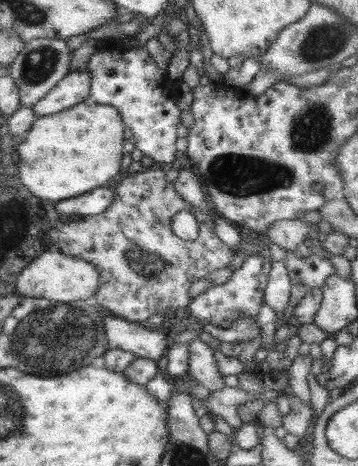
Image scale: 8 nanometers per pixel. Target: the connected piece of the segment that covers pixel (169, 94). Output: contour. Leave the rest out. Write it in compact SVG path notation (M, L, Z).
M123 46L100 47L91 55L86 69L93 78L88 101L114 106L124 118L125 126L133 132L137 150L151 156L154 162L173 164L179 116L182 113L177 107L177 100L184 97L180 80L171 79L167 68L158 68L149 56L145 64L133 64L133 48L127 52Z

